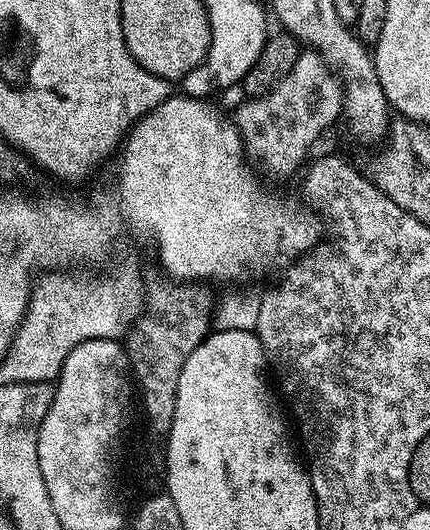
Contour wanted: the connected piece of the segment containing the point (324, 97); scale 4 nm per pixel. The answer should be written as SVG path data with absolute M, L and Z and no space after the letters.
M305 49L287 77L283 77L266 95L246 98L232 112L231 118L245 141L246 156L262 172L265 170L269 175L293 175L306 166L313 142L333 122L341 119L343 99L340 79L325 64L321 55L312 49Z

